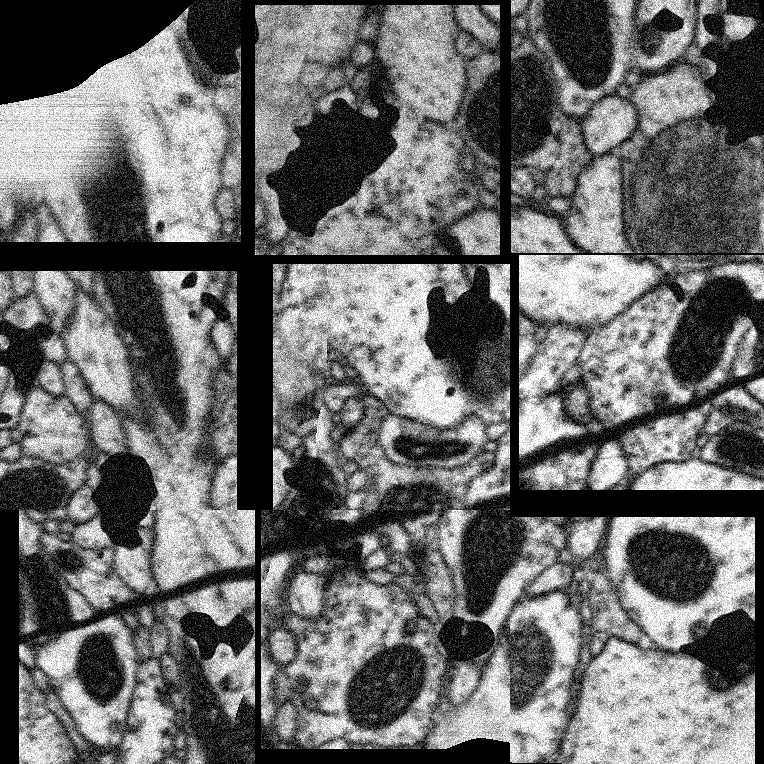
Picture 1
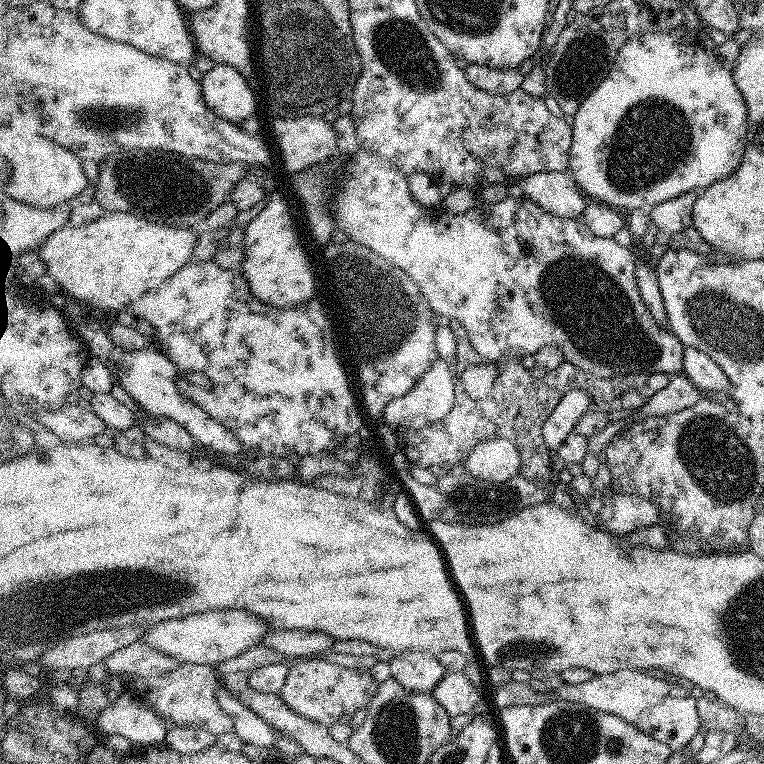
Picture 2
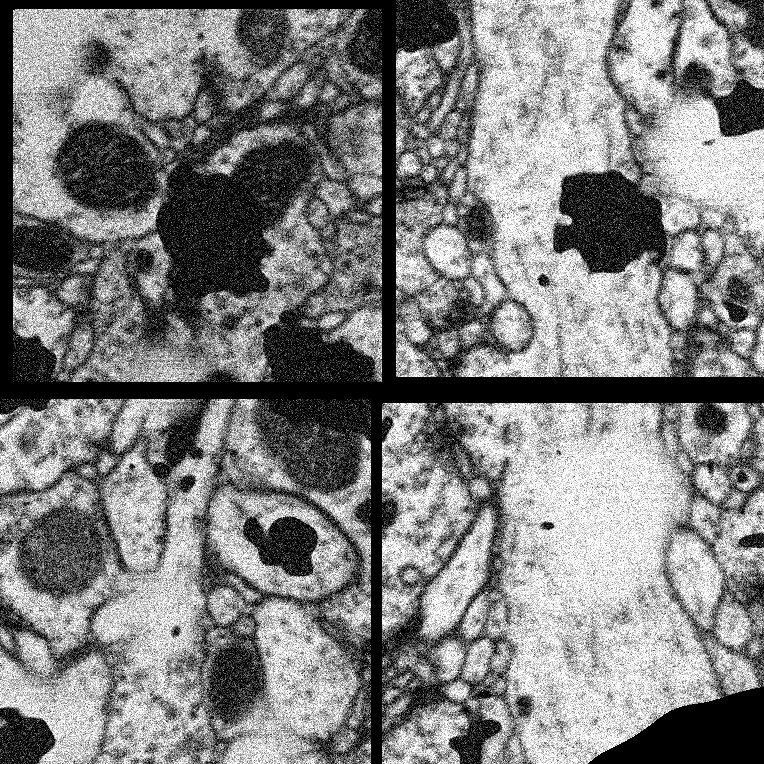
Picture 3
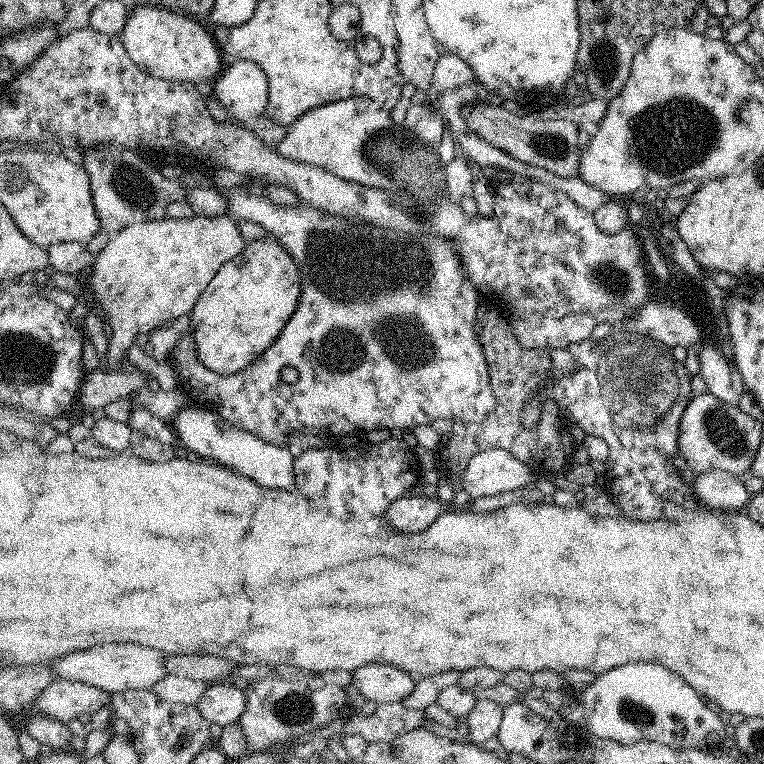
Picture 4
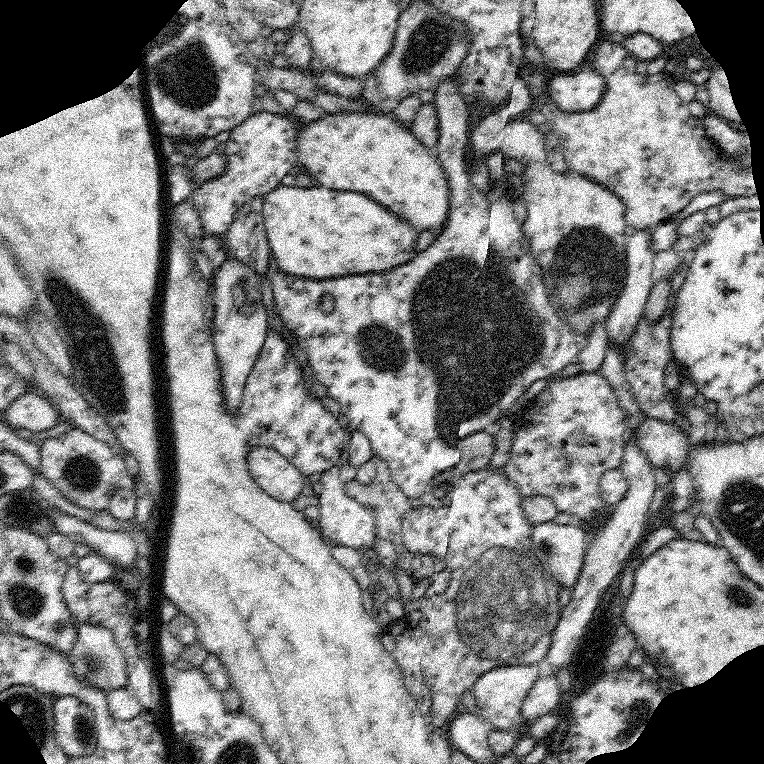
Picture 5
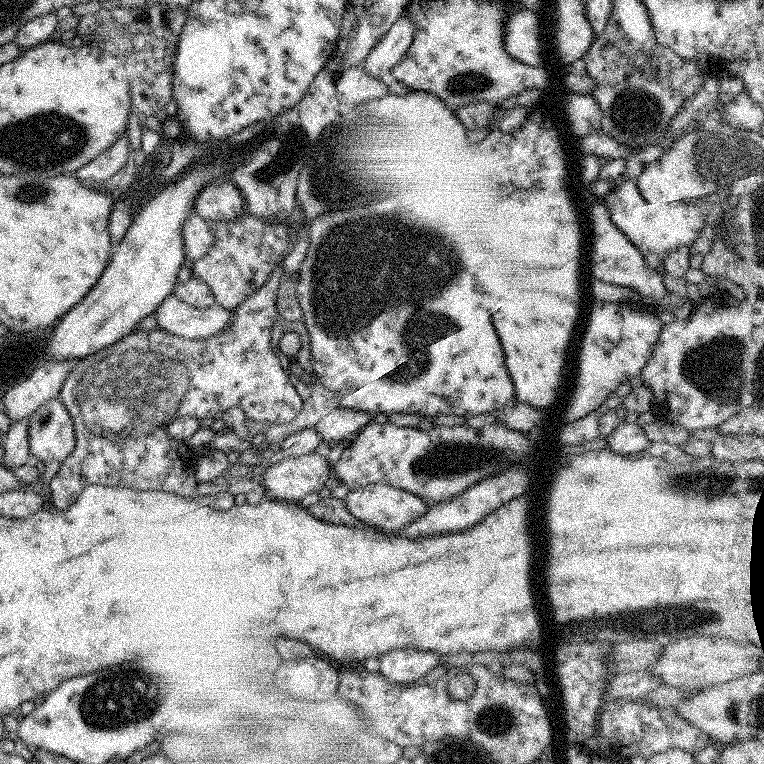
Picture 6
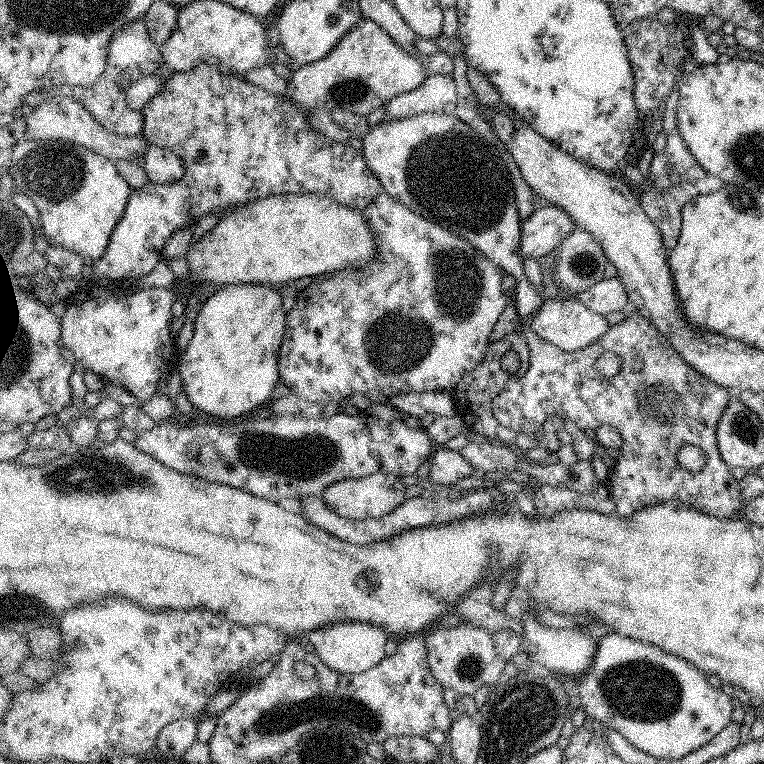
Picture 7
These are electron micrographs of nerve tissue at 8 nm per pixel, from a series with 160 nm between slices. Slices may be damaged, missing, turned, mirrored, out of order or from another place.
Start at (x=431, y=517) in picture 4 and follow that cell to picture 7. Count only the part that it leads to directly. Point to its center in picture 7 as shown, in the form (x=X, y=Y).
(x=378, y=496)

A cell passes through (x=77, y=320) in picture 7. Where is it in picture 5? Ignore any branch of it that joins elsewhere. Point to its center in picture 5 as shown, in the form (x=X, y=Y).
(x=259, y=152)

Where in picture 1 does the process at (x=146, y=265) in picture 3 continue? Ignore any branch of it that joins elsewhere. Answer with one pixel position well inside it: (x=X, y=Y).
(x=609, y=470)

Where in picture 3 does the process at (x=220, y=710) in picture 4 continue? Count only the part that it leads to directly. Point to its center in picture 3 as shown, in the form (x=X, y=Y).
(x=712, y=479)

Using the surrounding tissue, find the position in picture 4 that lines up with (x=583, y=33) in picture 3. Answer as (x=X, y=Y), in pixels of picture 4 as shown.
(x=683, y=651)

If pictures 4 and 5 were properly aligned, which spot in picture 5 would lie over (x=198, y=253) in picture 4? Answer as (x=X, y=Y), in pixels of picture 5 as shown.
(x=383, y=161)

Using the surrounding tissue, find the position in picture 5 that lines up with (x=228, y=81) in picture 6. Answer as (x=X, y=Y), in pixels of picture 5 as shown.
(x=723, y=365)

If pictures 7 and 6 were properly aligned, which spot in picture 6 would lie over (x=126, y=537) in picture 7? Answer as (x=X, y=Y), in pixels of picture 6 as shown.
(x=590, y=546)

